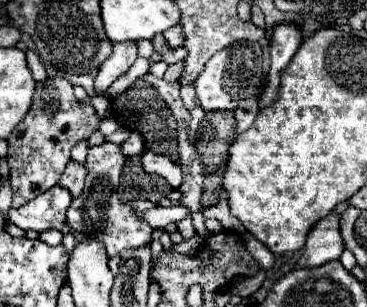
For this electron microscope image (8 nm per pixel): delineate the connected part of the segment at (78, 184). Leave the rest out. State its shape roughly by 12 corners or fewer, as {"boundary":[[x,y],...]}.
{"boundary":[[70,160],[58,184],[82,194],[86,168]]}

